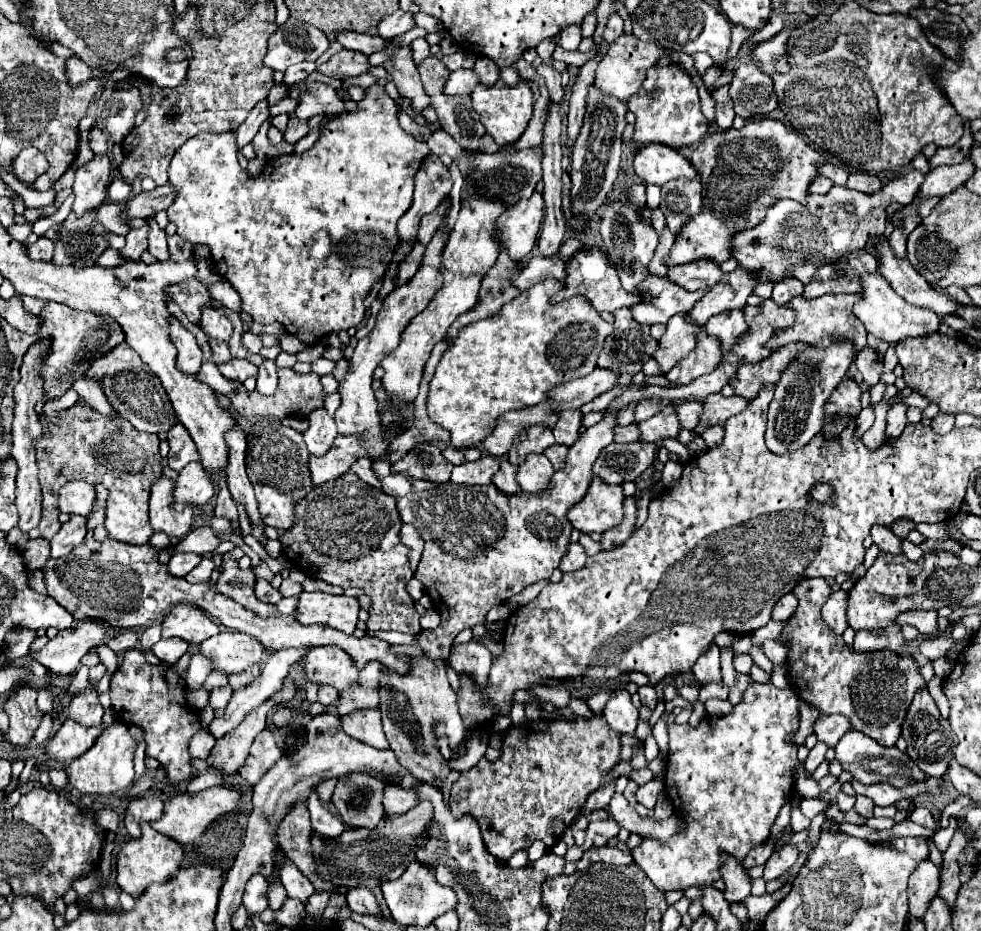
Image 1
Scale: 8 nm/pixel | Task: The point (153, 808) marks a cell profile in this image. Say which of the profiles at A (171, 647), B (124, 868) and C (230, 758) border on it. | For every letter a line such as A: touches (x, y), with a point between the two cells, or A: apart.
A: apart
B: touches (141, 831)
C: apart

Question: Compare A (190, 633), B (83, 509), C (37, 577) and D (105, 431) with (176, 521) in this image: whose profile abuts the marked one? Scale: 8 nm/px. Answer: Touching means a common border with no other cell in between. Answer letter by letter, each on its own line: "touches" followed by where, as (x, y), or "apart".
A: apart
B: apart
C: apart
D: touches (148, 505)

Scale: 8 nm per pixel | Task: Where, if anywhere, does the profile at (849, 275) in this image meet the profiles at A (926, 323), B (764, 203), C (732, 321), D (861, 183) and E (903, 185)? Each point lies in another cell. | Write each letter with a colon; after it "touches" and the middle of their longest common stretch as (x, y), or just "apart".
A: touches (862, 280)
B: apart
C: apart
D: apart
E: touches (819, 267)

